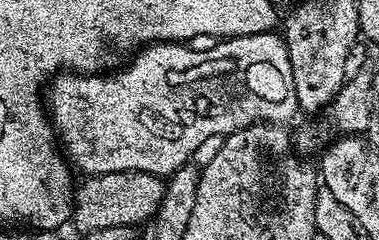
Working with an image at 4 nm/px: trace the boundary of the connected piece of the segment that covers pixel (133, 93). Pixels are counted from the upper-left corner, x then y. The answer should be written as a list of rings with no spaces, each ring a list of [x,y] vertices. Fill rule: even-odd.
[[[278,33],[246,34],[240,38],[225,38],[216,41],[215,46],[208,50],[192,50],[190,45],[178,42],[152,42],[144,45],[135,56],[136,58],[128,64],[127,70],[119,70],[116,74],[96,72],[86,75],[82,72],[60,72],[54,75],[53,81],[50,83],[49,94],[51,90],[51,102],[49,98],[49,117],[54,129],[57,131],[58,141],[65,151],[66,157],[73,163],[76,171],[84,170],[84,175],[94,176],[97,174],[108,174],[109,172],[133,172],[136,170],[137,172],[170,176],[175,171],[181,169],[181,167],[188,165],[194,159],[191,157],[210,138],[216,137],[215,139],[218,139],[220,136],[232,134],[241,128],[251,126],[254,122],[287,124],[290,123],[289,120],[294,114],[298,115],[300,113],[297,92],[293,88],[293,68],[289,64],[287,43]]]

